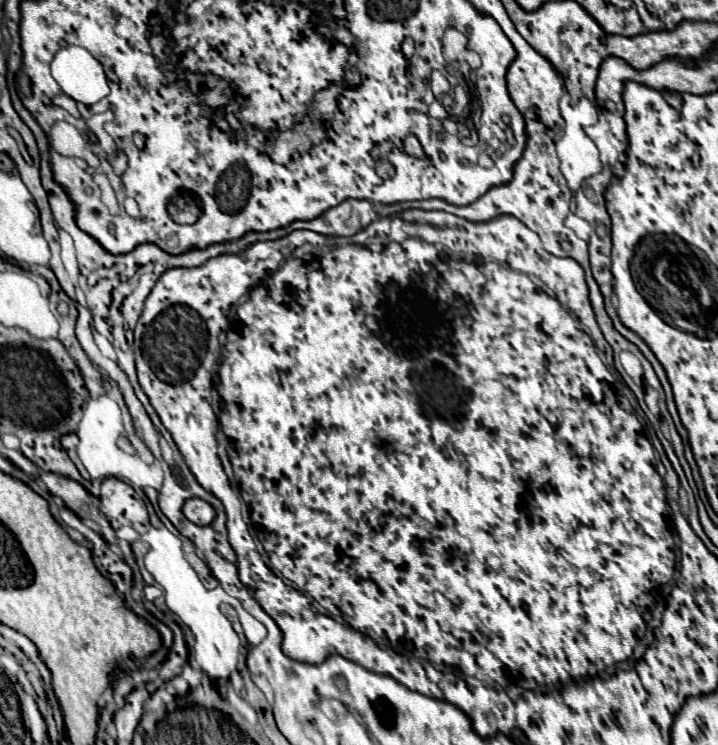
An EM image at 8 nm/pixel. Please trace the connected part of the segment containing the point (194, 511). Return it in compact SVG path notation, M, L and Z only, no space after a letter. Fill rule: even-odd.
M190 497L184 503L182 513L188 521L192 521L196 525L210 525L214 519L214 509L204 499L198 499L198 497Z

